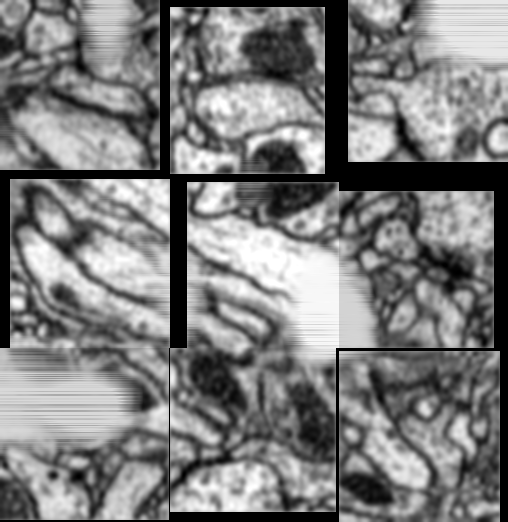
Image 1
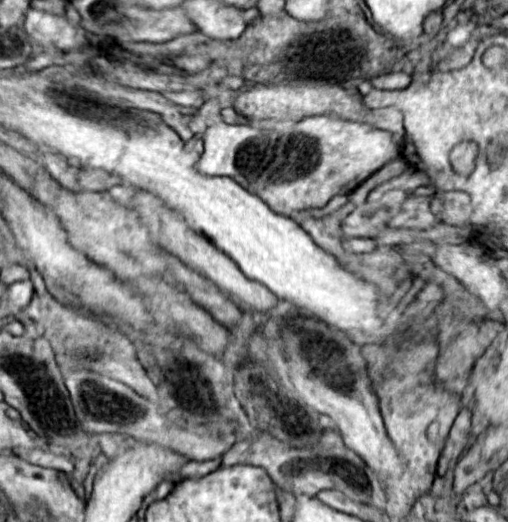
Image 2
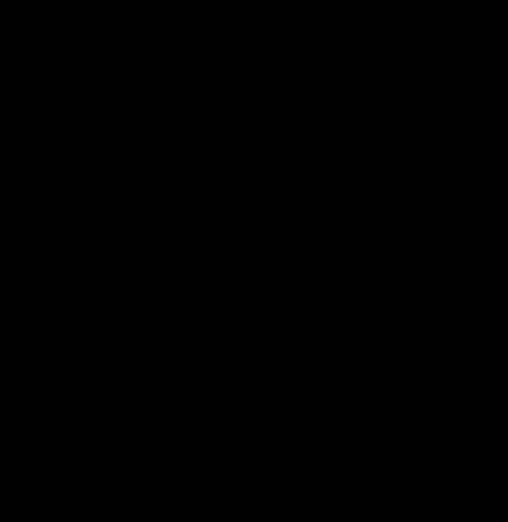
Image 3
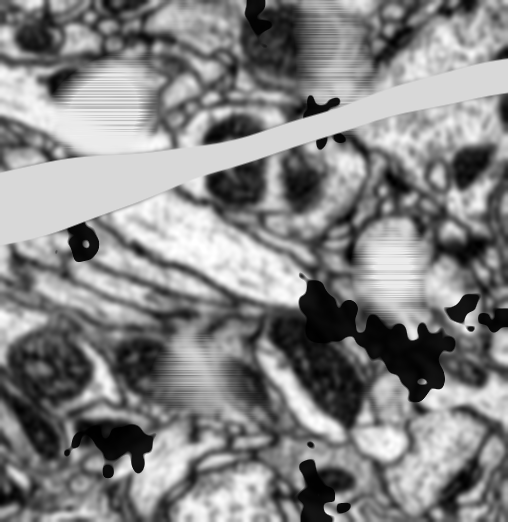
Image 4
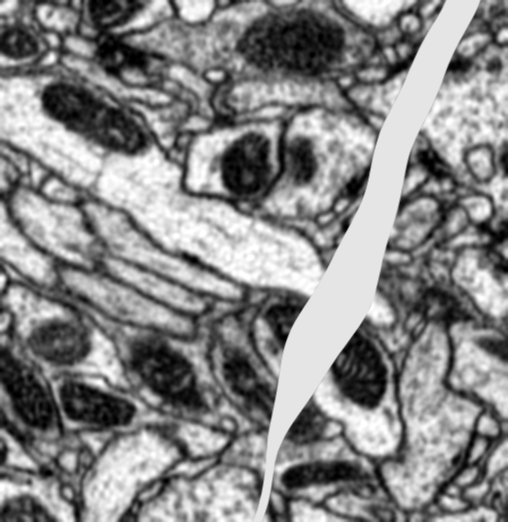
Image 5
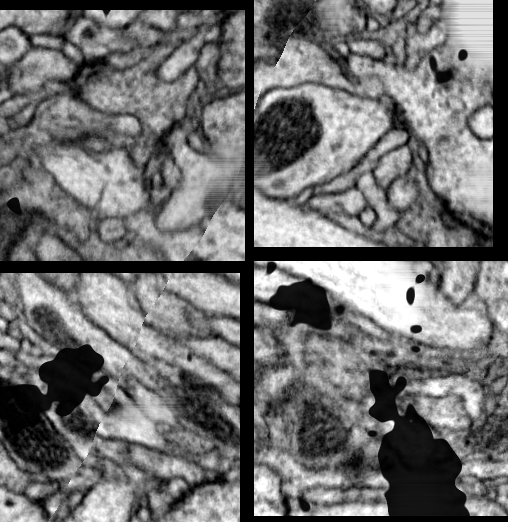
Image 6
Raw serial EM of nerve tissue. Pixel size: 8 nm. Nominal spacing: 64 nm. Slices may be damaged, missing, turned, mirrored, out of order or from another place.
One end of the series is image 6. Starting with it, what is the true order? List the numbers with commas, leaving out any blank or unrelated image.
6, 1, 2, 5, 4

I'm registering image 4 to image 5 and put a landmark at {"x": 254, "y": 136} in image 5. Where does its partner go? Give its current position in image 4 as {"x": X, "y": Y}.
{"x": 242, "y": 122}

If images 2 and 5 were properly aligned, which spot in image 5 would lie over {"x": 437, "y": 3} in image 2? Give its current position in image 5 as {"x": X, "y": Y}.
{"x": 413, "y": 1}

